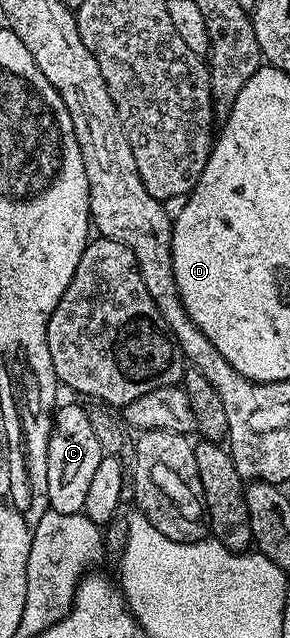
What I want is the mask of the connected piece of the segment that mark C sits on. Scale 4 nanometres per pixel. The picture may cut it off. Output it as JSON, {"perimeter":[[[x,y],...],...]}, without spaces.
{"perimeter":[[[67,403],[54,412],[47,450],[47,505],[57,513],[80,513],[97,465],[105,457],[82,406]]]}

